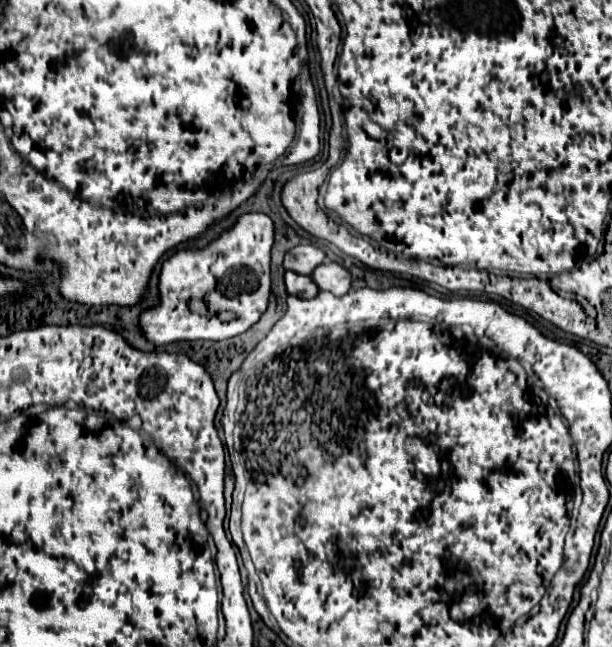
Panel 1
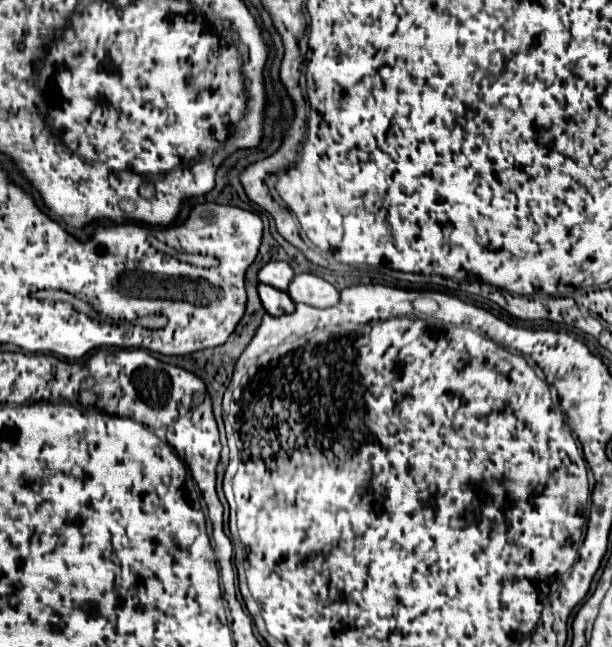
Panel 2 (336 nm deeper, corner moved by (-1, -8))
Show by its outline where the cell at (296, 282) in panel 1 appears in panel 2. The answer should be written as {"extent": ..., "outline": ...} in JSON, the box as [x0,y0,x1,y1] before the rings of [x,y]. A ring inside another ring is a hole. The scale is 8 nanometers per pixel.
{"extent":[258,284,294,316],"outline":[[[260,284],[258,286],[258,292],[260,292],[260,300],[262,300],[262,306],[266,308],[268,314],[272,316],[282,316],[282,314],[292,314],[294,312],[294,300],[288,296],[288,292],[284,290],[278,290],[274,286],[268,286],[268,284]]]}

